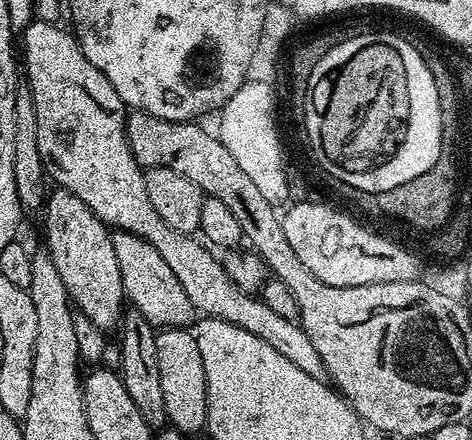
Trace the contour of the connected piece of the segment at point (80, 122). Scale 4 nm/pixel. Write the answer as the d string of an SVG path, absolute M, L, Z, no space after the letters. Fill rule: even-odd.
M36 18L21 33L22 46L20 42L24 78L32 86L32 102L36 106L36 142L40 146L40 158L46 168L47 177L57 187L76 194L76 198L80 198L80 202L84 202L84 206L88 206L88 210L92 210L96 218L104 221L107 228L131 232L144 238L144 242L156 246L160 258L164 258L164 263L172 270L172 274L176 274L180 286L184 286L184 294L188 294L192 306L203 317L232 322L234 326L256 334L256 338L268 342L268 346L276 350L276 354L284 354L284 358L288 358L292 366L304 370L304 374L317 380L326 380L328 375L320 353L316 351L316 346L312 346L312 338L308 338L298 320L289 320L276 314L257 295L237 284L230 276L227 265L223 261L221 264L213 256L215 253L197 235L172 230L172 226L168 226L168 222L164 222L164 218L156 214L156 209L148 199L145 171L136 162L126 137L126 103L122 101L120 94L116 94L112 82L108 82L108 78L104 78L104 74L100 74L100 70L96 70L96 66L88 62L73 31L66 29L65 32L64 29L57 28L58 26L49 20Z

